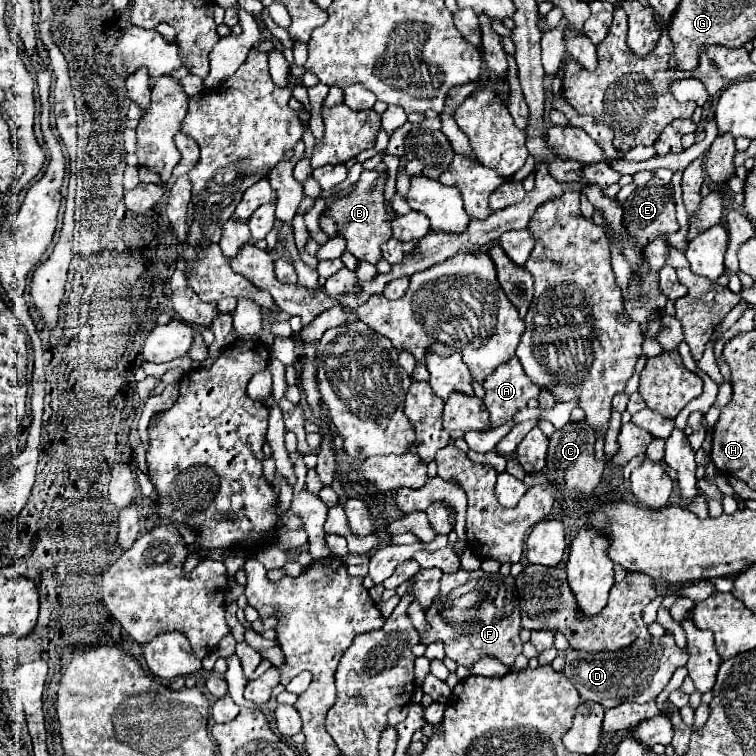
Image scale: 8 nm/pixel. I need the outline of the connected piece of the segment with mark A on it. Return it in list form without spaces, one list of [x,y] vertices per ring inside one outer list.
[[[518,358],[502,364],[484,380],[484,406],[490,412],[490,428],[512,424],[514,414],[526,408],[530,398],[536,398],[540,388],[530,382]]]

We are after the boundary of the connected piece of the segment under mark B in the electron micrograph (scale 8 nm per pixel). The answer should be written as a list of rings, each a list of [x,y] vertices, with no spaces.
[[[364,170],[360,180],[354,184],[354,190],[342,196],[336,196],[326,208],[324,216],[332,218],[336,222],[338,234],[346,240],[348,252],[354,254],[362,262],[378,264],[382,260],[380,256],[380,246],[392,238],[390,230],[390,220],[386,216],[384,208],[384,184],[388,180],[388,172],[378,172],[378,170]]]

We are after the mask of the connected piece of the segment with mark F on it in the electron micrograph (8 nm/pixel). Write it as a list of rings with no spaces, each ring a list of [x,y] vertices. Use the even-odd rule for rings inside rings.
[[[458,570],[454,574],[444,574],[440,578],[440,594],[432,602],[432,606],[426,610],[426,620],[432,626],[430,632],[422,634],[420,642],[444,642],[446,656],[450,656],[454,662],[462,666],[472,666],[478,662],[480,656],[494,656],[502,664],[512,666],[516,656],[522,652],[522,640],[518,636],[520,632],[520,606],[518,606],[518,594],[514,588],[512,578],[502,578],[500,574],[484,574],[482,570],[476,572],[464,572]],[[470,590],[482,590],[480,598],[480,612],[478,616],[466,616],[462,612],[454,612],[454,600]]]

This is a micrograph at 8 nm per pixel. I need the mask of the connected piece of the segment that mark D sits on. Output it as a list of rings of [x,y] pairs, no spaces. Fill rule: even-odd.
[[[664,634],[656,642],[658,642],[658,652],[652,656],[642,656],[642,660],[634,660],[636,664],[632,664],[632,656],[628,654],[630,648],[616,652],[596,652],[596,654],[582,650],[568,650],[564,674],[570,678],[570,682],[584,700],[600,702],[604,708],[614,708],[624,700],[644,704],[648,700],[654,700],[664,690],[674,670],[678,666],[684,666],[688,660],[686,650],[676,646],[674,636]]]

